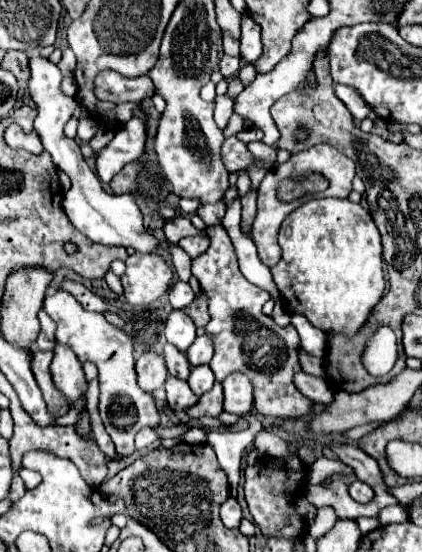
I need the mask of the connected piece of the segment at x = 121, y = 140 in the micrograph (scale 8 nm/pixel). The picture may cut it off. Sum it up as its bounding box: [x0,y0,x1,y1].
[95,118,145,184]

